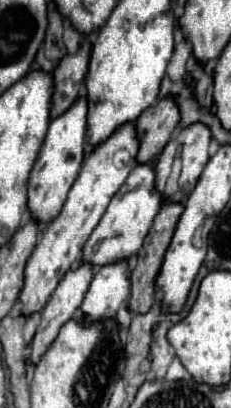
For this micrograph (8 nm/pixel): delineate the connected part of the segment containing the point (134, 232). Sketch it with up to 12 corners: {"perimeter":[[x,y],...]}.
{"perimeter":[[137,165],[83,247],[81,263],[131,259],[161,209]]}

